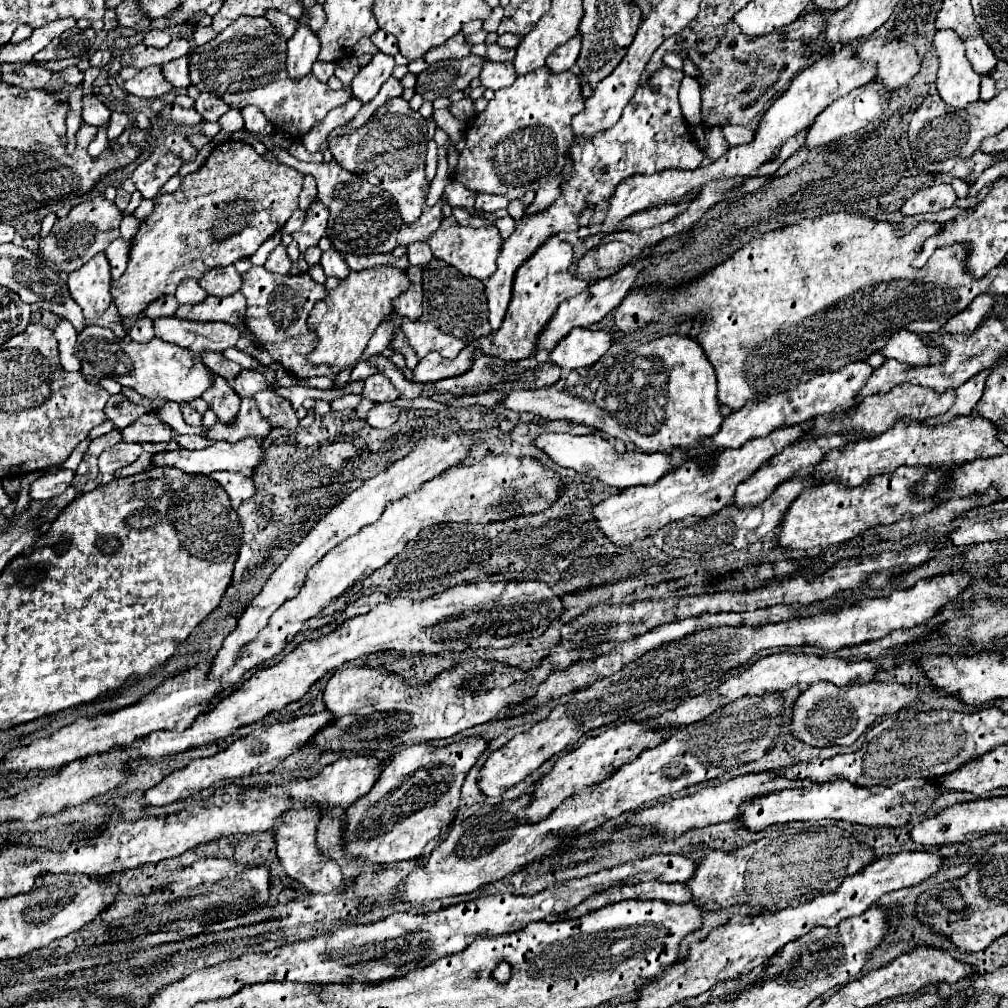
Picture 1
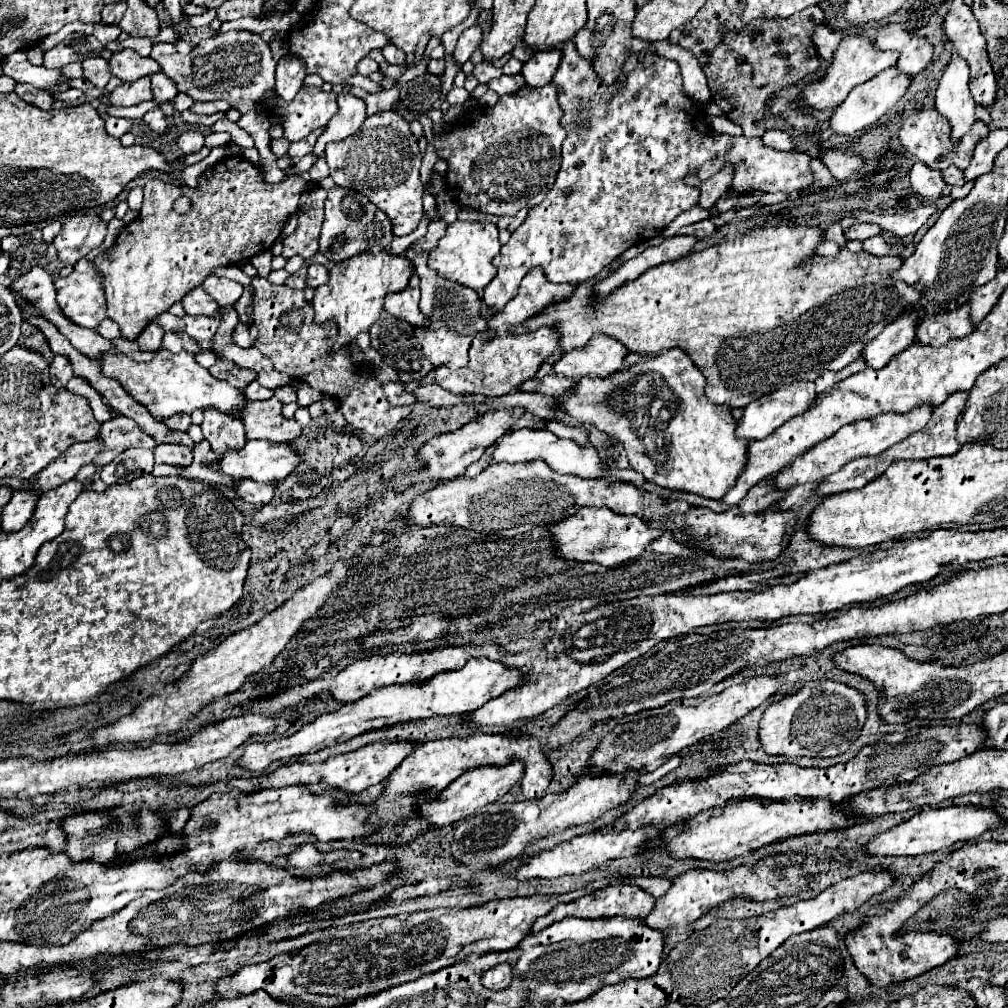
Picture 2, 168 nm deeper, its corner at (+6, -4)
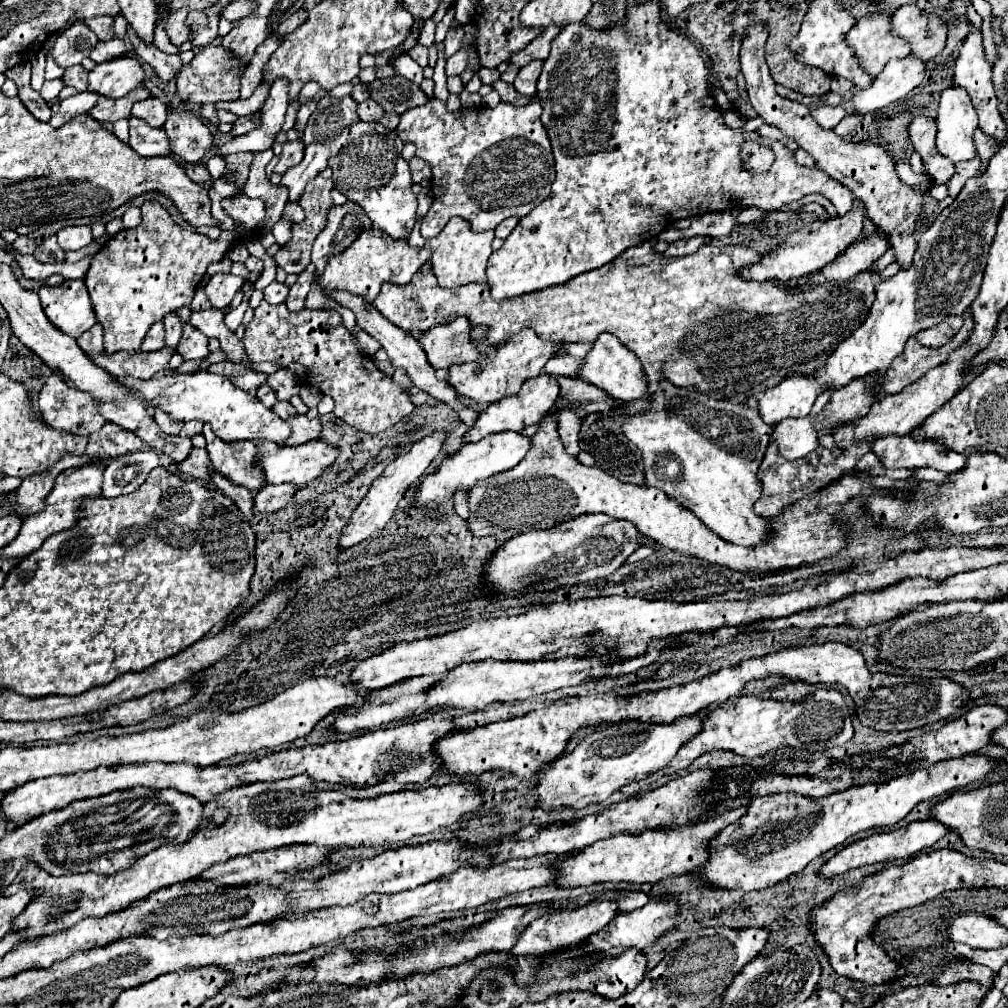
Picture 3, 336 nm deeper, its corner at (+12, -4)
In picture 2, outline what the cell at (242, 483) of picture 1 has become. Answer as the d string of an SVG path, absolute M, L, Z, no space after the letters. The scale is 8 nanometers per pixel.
M237 481L235 483L235 493L247 503L267 505L275 497L275 485L255 483L255 481Z

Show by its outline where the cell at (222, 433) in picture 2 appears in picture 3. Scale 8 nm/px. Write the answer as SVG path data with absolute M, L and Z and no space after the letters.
M209 423L203 427L203 437L207 439L207 453L215 471L251 491L259 489L265 483L261 469L255 467L257 449L253 441L221 441L215 437Z

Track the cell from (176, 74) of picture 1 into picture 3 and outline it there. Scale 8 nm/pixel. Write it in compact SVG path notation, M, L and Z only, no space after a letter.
M149 95L133 105L133 117L141 117L153 127L161 127L167 119L167 103L157 95Z

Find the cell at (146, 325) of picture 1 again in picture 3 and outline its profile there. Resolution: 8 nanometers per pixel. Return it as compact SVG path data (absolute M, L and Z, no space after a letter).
M157 321L153 325L153 329L149 329L149 333L145 335L145 341L141 345L141 351L145 353L151 353L151 351L157 351L163 347L163 337L165 337L165 331L163 331L163 321Z

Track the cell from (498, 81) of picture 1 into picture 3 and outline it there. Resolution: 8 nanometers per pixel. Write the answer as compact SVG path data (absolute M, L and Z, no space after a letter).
M497 81L491 87L501 95L501 101L507 101L507 103L513 103L513 105L525 105L527 103L527 97L523 97L521 93L517 93L517 89L511 83Z

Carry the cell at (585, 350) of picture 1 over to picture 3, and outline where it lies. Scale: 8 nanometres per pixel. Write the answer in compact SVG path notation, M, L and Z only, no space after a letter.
M601 333L595 339L591 351L583 357L583 363L579 367L579 377L583 381L589 381L595 387L607 391L613 399L619 399L623 403L641 399L647 393L647 381L643 377L641 361L611 333Z

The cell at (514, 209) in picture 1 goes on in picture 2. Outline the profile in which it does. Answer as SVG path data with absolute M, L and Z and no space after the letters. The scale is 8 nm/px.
M521 209L515 217L501 217L501 219L497 221L497 227L499 227L499 229L507 229L507 231L513 233L513 231L515 231L523 221L525 221L527 213L529 213L527 209Z

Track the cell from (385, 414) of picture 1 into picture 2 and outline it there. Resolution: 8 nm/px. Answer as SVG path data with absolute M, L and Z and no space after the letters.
M253 277L251 285L255 289L253 325L259 329L255 347L267 359L273 361L277 371L289 373L291 377L309 383L321 393L335 397L339 401L339 409L343 411L347 423L359 431L375 435L377 439L391 433L393 427L397 427L397 423L411 413L409 405L393 407L387 403L383 387L373 377L373 373L371 375L359 373L361 367L353 363L349 345L333 353L331 345L335 343L337 329L331 323L323 327L313 323L313 309L303 299L303 291L289 289L287 285L273 285L263 277Z

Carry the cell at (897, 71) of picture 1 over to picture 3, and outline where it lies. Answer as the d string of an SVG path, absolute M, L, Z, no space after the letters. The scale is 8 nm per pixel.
M915 5L899 7L891 17L891 33L911 45L911 57L921 61L933 59L947 39L947 29L939 17L923 15Z

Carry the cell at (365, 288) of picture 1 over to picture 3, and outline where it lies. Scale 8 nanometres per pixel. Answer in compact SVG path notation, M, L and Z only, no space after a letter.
M371 229L361 233L361 237L357 237L357 241L353 241L349 249L329 259L329 265L325 267L323 275L317 277L317 285L329 299L337 291L349 291L361 297L365 305L371 305L371 301L379 295L383 283L405 285L427 261L429 261L429 249L413 249L407 245L405 239L391 239L389 235Z

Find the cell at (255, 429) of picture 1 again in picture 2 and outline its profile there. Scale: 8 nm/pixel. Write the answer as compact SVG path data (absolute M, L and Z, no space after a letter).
M271 397L267 401L249 401L247 409L243 411L243 425L247 431L247 439L267 439L267 441L275 441L275 443L289 443L289 441L297 439L299 433L303 431L303 427L293 417L285 419L281 415L281 407L283 407L283 403L277 397Z

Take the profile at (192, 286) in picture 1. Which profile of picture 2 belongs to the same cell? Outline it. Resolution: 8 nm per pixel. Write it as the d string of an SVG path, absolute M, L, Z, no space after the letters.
M195 287L181 303L183 303L187 315L207 315L207 317L215 317L217 311L219 311L217 301L209 293L205 293L203 287Z

